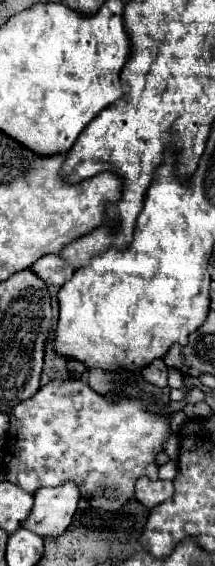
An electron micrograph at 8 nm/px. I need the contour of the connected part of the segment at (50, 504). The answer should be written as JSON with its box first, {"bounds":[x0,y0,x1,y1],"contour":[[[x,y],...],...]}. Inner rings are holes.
{"bounds":[22,482,80,536],"contour":[[[64,482],[64,486],[36,490],[34,498],[34,508],[22,526],[38,536],[58,536],[72,522],[80,490],[76,482]]]}

